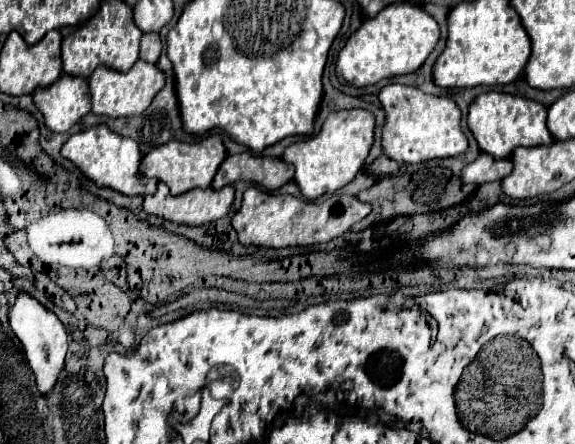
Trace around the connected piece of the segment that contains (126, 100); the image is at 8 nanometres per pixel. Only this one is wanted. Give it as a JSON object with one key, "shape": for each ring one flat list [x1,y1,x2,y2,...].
{"shape":[[137,61,127,73,109,69,109,67,97,67,93,75,89,77,89,89,91,89,91,105,93,113,107,115,107,117,129,117,139,115,151,105,153,97,163,89,165,85,165,73,147,61]]}

